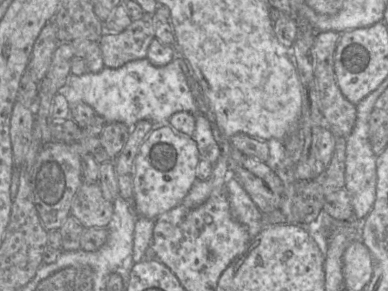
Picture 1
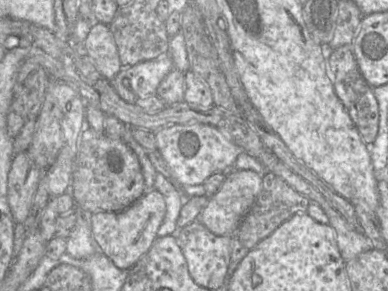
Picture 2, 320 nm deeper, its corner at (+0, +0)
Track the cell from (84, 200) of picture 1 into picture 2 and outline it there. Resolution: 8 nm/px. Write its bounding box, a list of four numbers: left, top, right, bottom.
[70,127,145,214]

